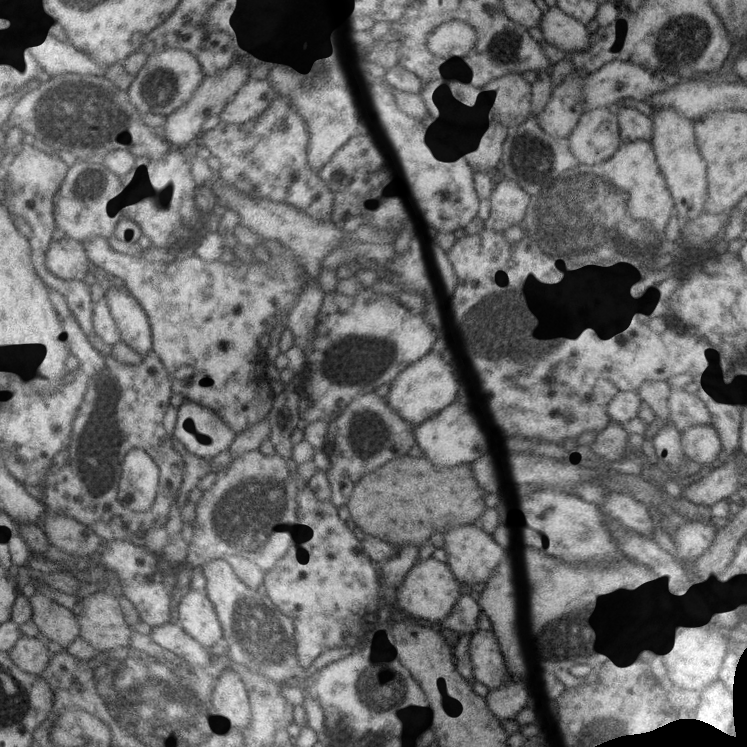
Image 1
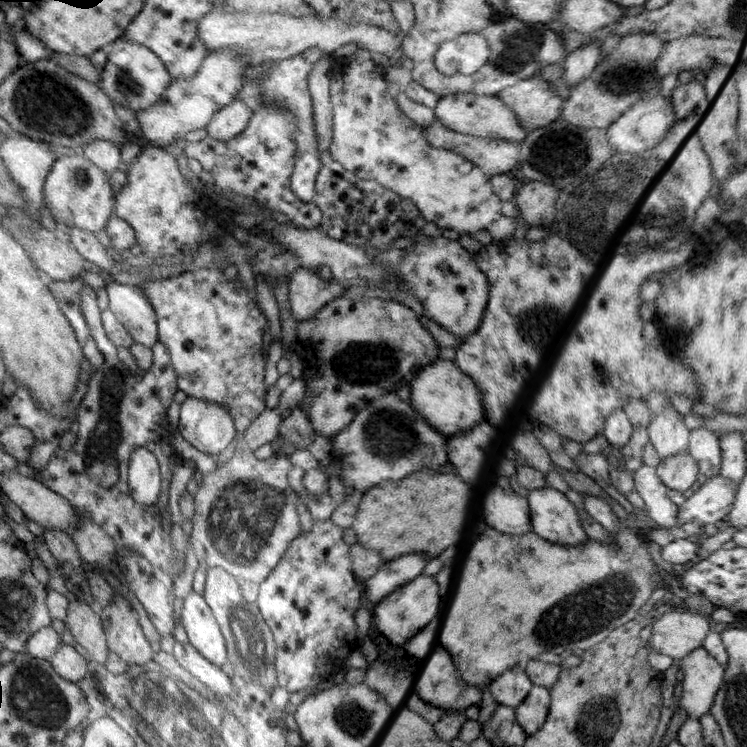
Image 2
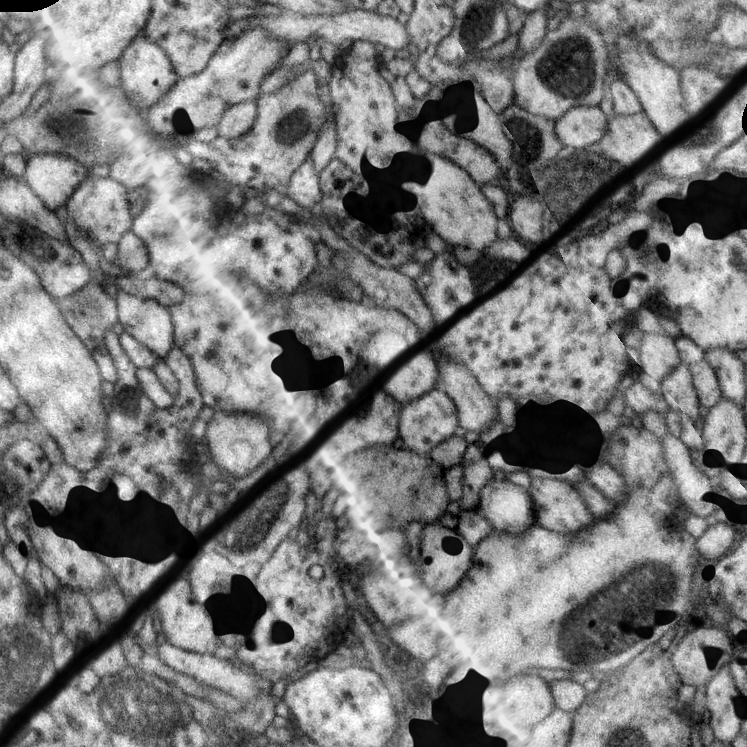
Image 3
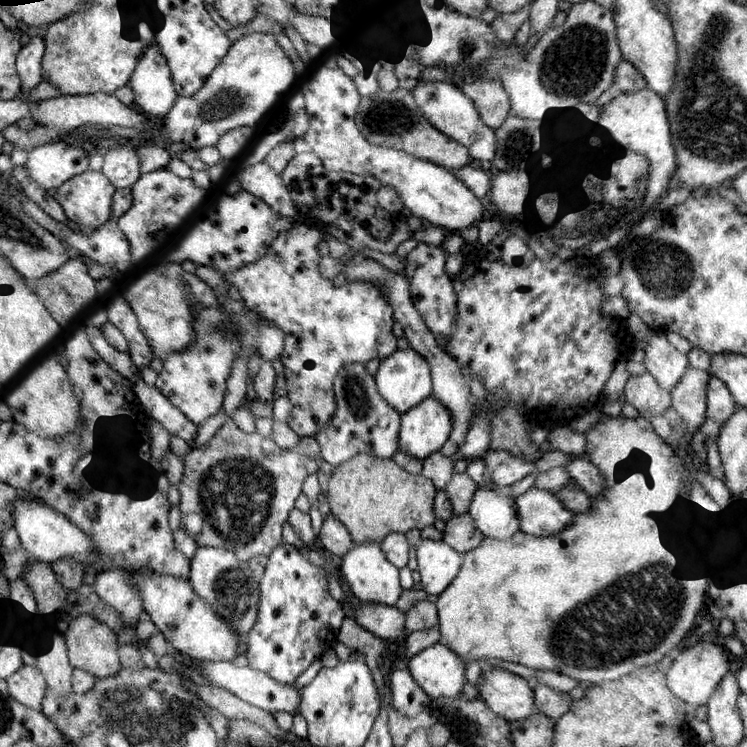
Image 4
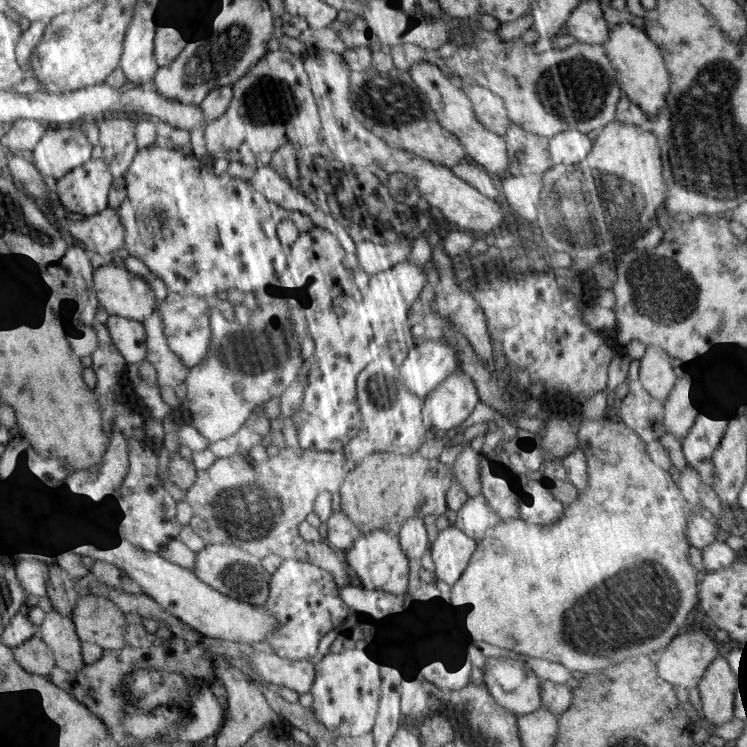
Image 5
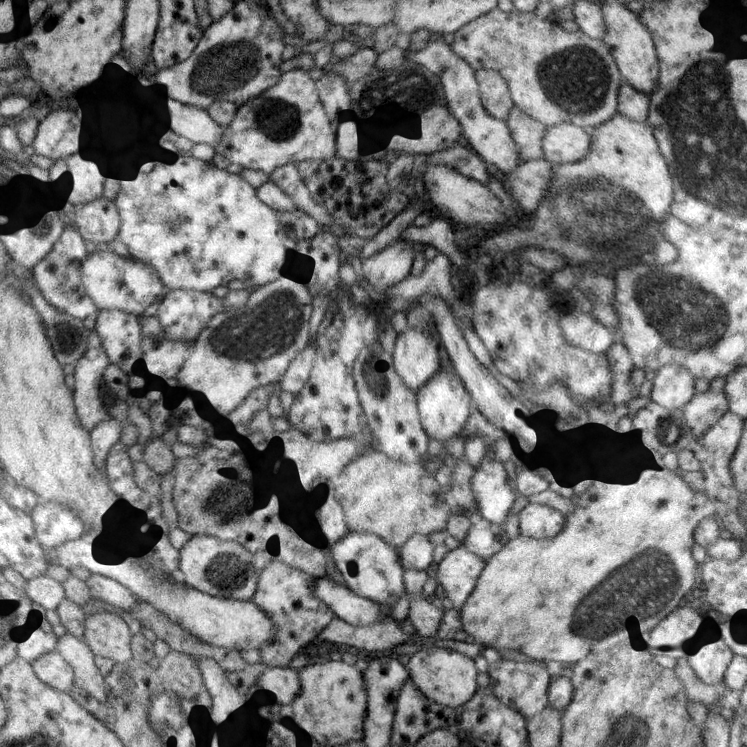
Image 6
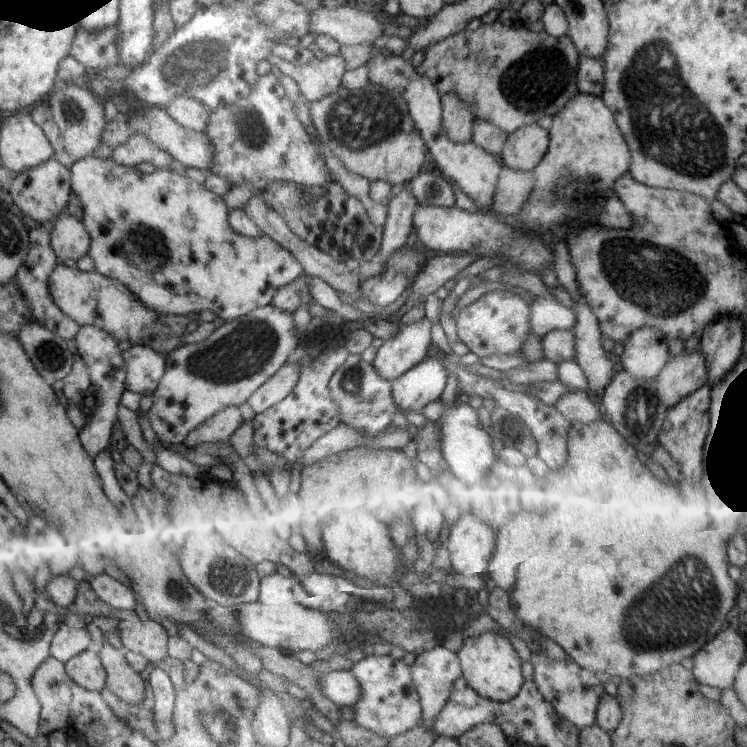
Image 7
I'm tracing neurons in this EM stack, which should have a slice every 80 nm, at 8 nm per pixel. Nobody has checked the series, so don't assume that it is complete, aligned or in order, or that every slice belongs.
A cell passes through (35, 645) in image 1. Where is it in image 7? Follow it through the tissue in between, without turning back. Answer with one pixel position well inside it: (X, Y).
(88, 670)

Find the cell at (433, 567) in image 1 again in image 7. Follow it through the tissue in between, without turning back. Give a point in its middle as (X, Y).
(356, 541)

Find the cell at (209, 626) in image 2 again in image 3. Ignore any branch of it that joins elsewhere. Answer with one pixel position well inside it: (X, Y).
(184, 623)

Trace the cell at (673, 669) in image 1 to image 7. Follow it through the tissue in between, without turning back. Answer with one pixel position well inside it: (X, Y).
(715, 665)

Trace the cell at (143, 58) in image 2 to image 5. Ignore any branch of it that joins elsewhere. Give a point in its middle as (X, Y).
(138, 61)

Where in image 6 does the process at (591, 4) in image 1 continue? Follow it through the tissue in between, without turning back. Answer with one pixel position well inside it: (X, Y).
(589, 16)

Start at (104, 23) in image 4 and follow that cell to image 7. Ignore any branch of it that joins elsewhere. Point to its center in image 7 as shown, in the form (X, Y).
(18, 58)

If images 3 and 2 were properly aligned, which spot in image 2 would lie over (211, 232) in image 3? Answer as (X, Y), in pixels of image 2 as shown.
(209, 234)

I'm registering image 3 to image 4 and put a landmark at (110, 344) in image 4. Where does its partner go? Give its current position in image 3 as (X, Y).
(163, 390)

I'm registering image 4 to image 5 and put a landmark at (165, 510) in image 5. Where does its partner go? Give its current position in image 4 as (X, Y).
(157, 505)

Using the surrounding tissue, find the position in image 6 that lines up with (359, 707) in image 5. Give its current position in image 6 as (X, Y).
(346, 721)

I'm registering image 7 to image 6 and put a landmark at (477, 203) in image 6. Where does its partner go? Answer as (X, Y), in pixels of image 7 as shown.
(449, 228)

